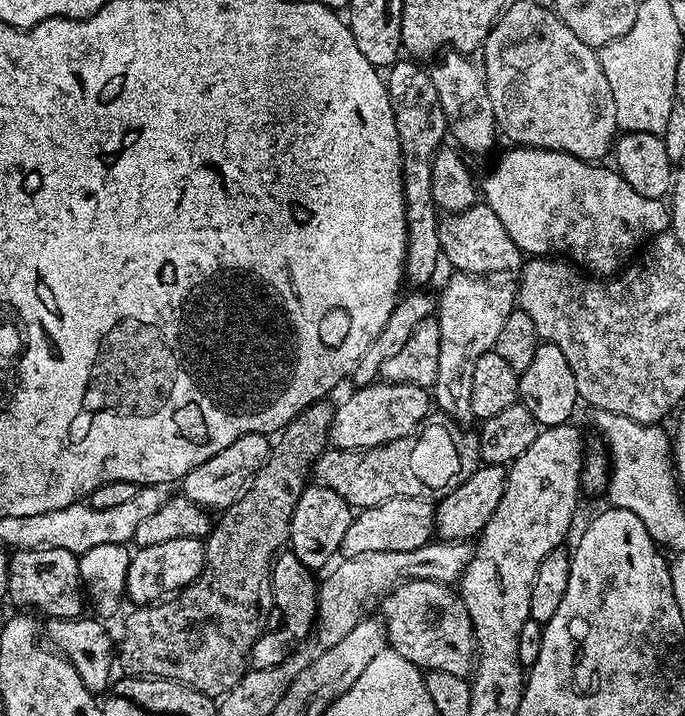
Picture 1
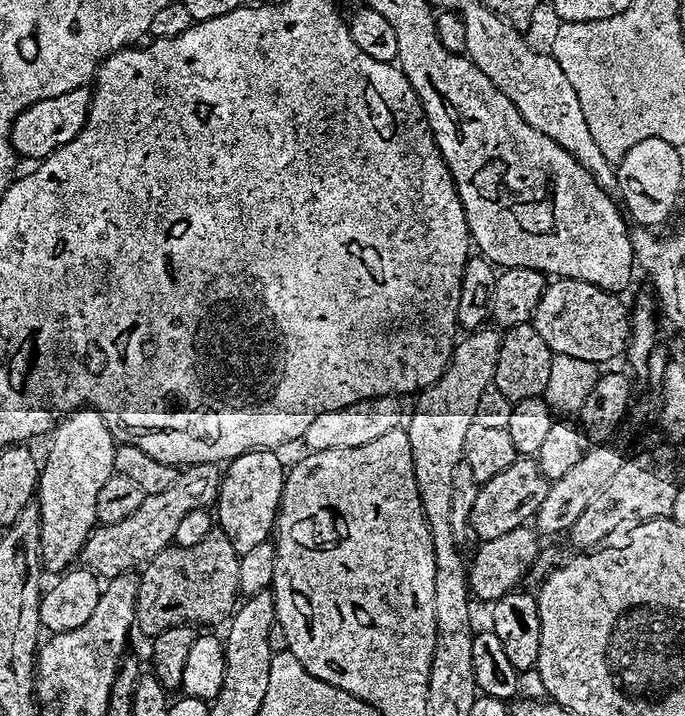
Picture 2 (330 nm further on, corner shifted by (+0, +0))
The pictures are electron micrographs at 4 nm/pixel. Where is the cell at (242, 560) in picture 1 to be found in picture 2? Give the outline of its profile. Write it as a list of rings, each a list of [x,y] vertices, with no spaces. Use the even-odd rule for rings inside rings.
[[[214,530],[198,546],[169,546],[139,573],[135,627],[147,638],[171,628],[227,621],[238,607],[238,566],[241,555],[221,530]]]

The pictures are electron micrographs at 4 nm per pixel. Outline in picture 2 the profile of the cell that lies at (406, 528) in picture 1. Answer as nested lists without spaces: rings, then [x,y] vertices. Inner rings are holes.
[[[517,458],[510,466],[506,466],[506,470],[502,470],[502,474],[494,474],[494,478],[480,485],[478,498],[475,499],[474,508],[469,516],[471,535],[473,537],[476,535],[477,541],[483,542],[498,538],[502,534],[510,534],[510,530],[525,527],[535,517],[537,510],[542,506],[542,501],[546,499],[549,483],[546,474],[542,474],[539,459]]]

